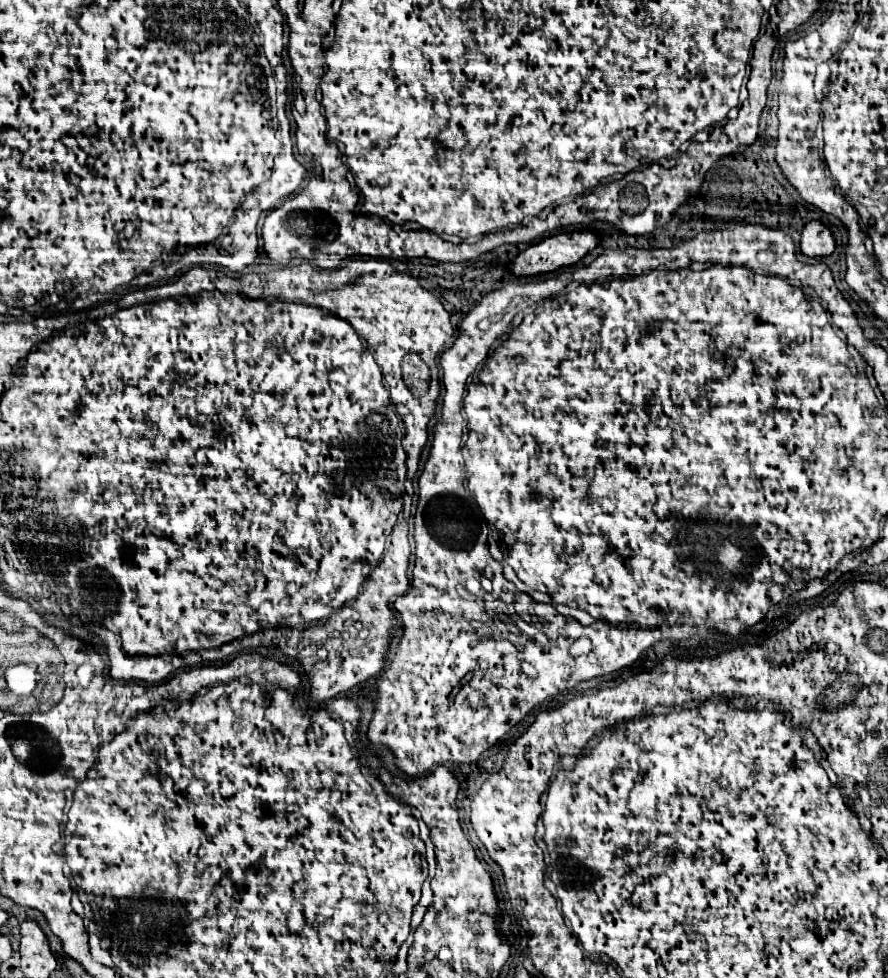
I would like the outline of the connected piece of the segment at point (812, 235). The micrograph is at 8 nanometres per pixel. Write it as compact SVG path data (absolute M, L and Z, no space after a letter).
M809 221L803 227L801 235L801 251L809 257L821 257L821 255L831 255L835 251L835 237L833 231L821 223L821 221Z

